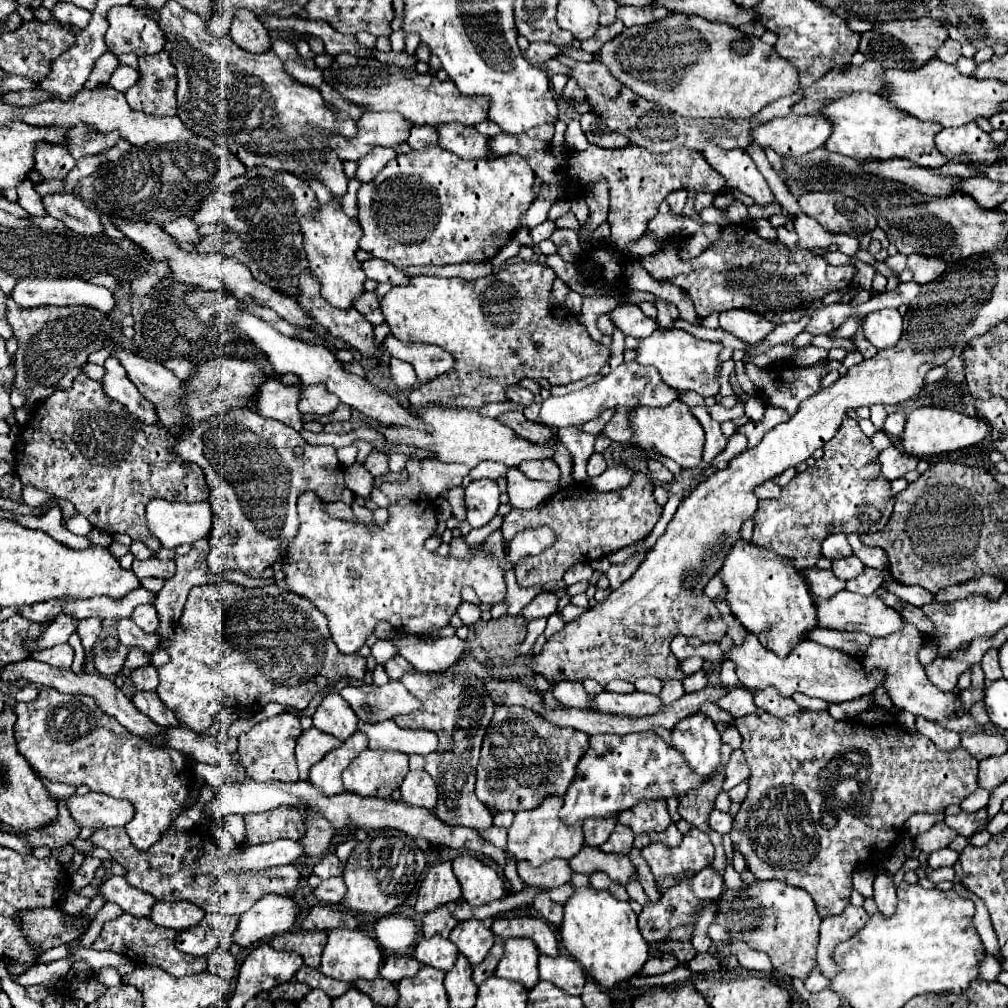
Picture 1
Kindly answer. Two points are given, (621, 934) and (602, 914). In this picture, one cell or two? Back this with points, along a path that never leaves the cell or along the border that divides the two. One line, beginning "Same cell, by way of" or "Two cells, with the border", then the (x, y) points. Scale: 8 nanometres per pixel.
Same cell, by way of (612, 925)

